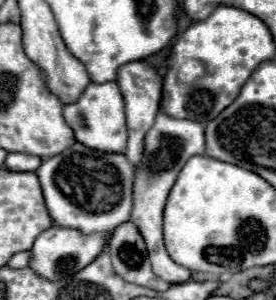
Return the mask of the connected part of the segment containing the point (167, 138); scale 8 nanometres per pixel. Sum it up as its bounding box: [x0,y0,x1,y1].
[131,107,205,283]

